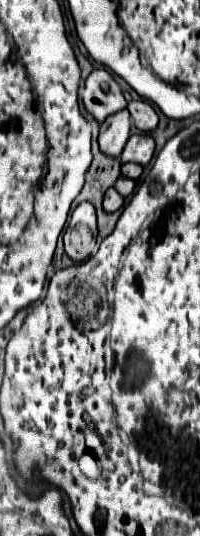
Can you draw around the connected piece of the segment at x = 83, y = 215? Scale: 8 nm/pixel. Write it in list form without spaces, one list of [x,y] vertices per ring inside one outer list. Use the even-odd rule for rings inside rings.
[[[84,201],[74,209],[70,223],[64,231],[64,251],[66,251],[66,255],[74,263],[86,261],[92,255],[96,233],[98,233],[98,227],[96,227],[94,207],[88,201]]]

